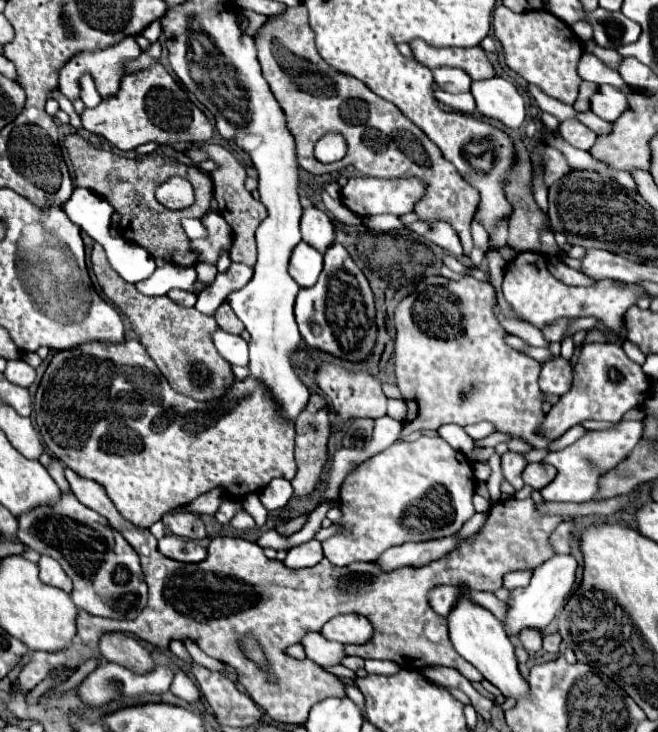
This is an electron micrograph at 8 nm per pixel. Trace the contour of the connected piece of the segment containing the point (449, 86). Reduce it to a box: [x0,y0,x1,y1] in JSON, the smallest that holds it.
[433,68,471,94]

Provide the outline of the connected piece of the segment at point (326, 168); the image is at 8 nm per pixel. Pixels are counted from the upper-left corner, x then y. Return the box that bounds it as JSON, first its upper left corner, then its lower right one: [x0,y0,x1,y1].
[255,4,479,258]

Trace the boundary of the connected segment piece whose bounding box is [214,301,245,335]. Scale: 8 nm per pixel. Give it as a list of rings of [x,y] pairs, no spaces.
[[[224,301],[214,314],[217,324],[231,334],[241,335],[245,330],[244,324],[239,320],[236,314],[231,309],[228,302]]]

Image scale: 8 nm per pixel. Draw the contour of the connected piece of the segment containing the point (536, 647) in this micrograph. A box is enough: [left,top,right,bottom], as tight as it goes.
[519,628,543,652]

